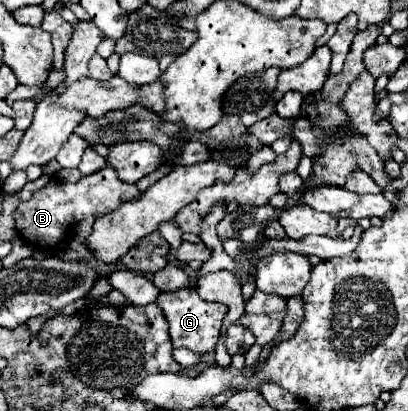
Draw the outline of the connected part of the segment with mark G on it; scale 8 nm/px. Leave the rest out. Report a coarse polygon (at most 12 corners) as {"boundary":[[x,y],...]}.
{"boundary":[[193,286],[161,292],[173,348],[207,354],[227,306]]}

